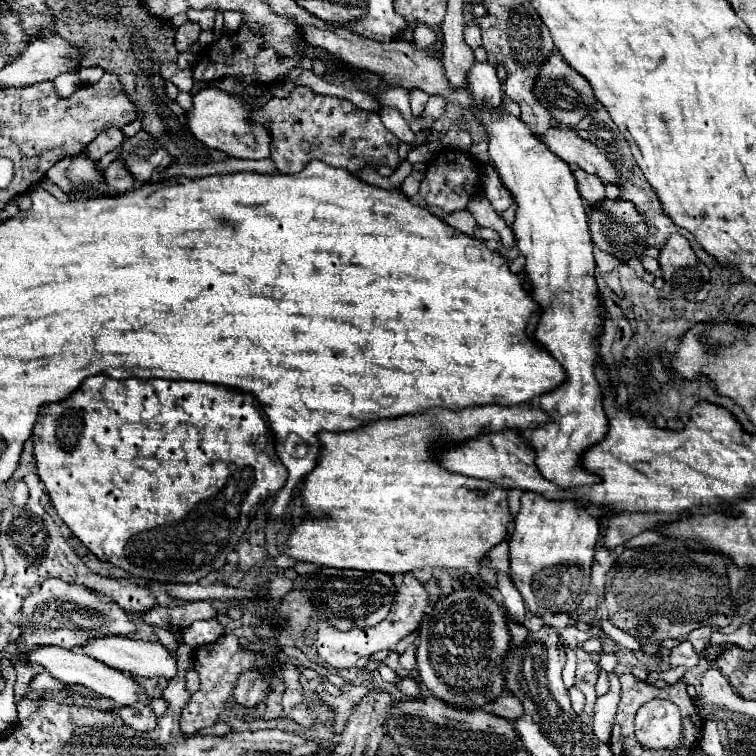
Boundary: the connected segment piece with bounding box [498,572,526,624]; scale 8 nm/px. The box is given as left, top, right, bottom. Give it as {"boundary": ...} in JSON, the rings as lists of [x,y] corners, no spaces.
{"boundary":[[[498,572],[498,590],[502,594],[502,602],[508,610],[508,616],[518,622],[518,624],[524,624],[524,618],[526,618],[526,608],[524,608],[524,602],[522,602],[522,596],[520,592],[514,588],[514,584],[510,582],[508,574],[506,572]]]}

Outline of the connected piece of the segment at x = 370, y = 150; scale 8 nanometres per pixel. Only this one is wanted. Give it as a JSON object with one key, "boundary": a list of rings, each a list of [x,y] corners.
{"boundary":[[[308,86],[294,88],[288,98],[268,100],[264,106],[254,110],[252,122],[264,126],[270,132],[272,160],[282,174],[296,174],[312,160],[322,160],[336,168],[346,168],[352,174],[364,164],[390,164],[392,170],[396,170],[400,164],[400,142],[390,130],[386,130],[378,114],[360,110],[344,98],[316,94]]]}

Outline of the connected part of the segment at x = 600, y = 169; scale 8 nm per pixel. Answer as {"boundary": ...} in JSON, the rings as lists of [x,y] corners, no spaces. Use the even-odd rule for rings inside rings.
{"boundary":[[[552,126],[544,134],[538,134],[538,138],[564,162],[596,174],[604,184],[620,184],[620,174],[616,174],[608,158],[592,142],[580,138],[574,128]]]}

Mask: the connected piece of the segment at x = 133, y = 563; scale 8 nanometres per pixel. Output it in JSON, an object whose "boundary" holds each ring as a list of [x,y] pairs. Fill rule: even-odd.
{"boundary":[[[104,374],[88,376],[76,392],[72,392],[68,398],[60,402],[52,402],[40,408],[38,420],[34,424],[32,432],[34,440],[34,460],[36,460],[36,472],[40,480],[46,486],[46,492],[58,512],[58,516],[64,520],[64,524],[74,532],[74,536],[100,560],[106,560],[132,576],[162,582],[162,584],[192,584],[200,578],[218,572],[226,564],[228,552],[234,550],[234,546],[240,542],[242,534],[246,532],[252,518],[262,510],[258,506],[264,506],[276,490],[280,490],[288,478],[288,472],[284,470],[284,464],[276,456],[274,450],[274,432],[270,430],[270,422],[264,412],[260,412],[256,396],[244,390],[236,390],[230,386],[210,386],[204,382],[191,382],[185,380],[164,380],[152,378],[152,380],[114,380]]]}

